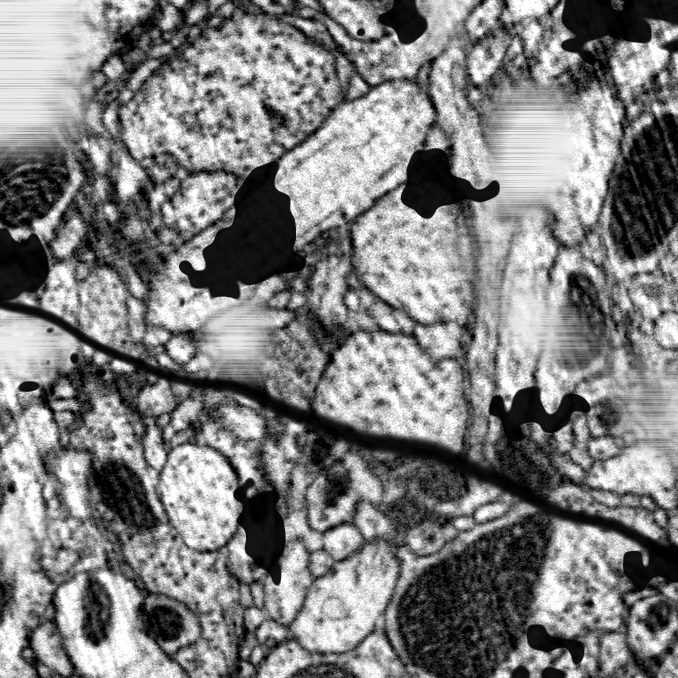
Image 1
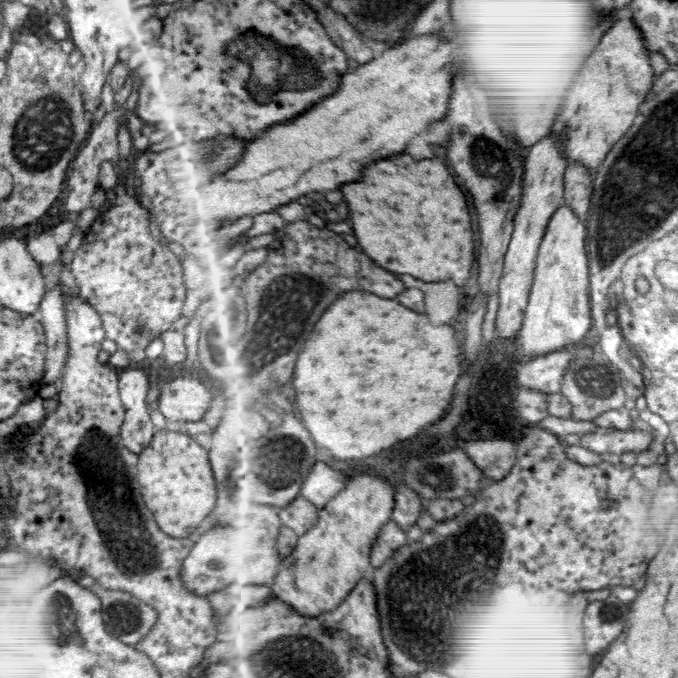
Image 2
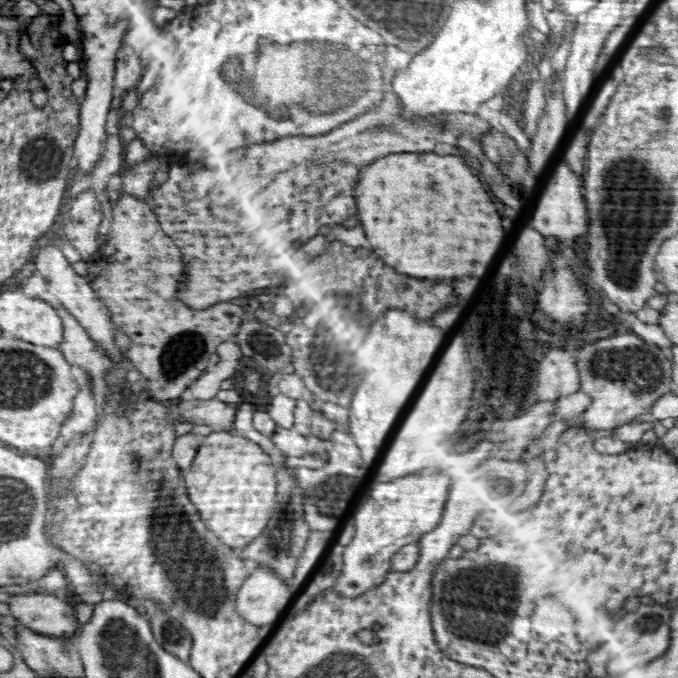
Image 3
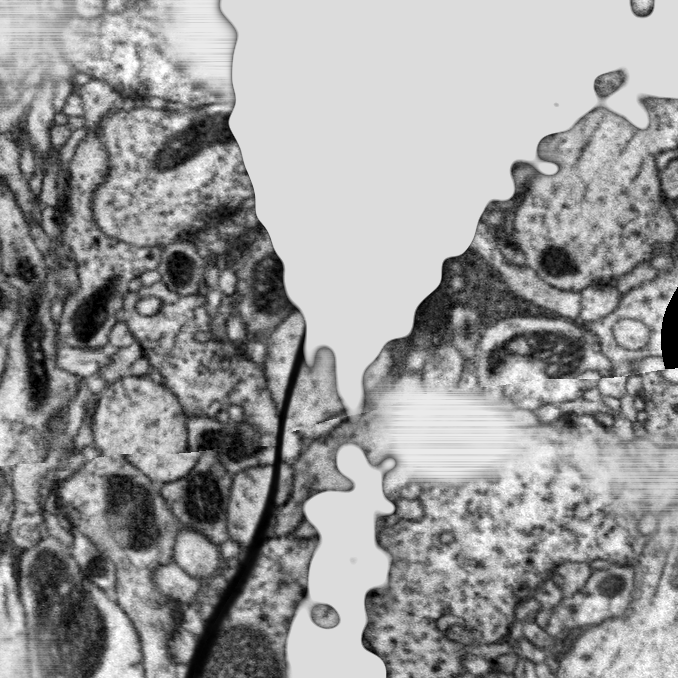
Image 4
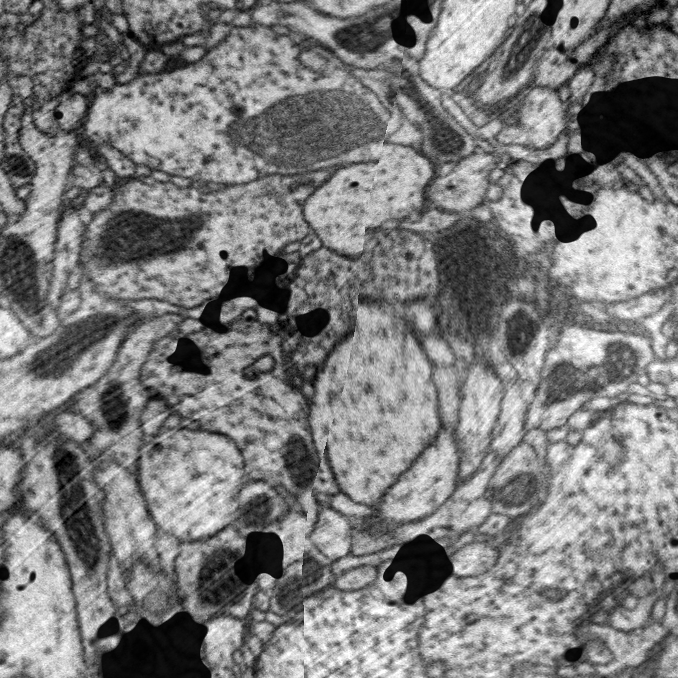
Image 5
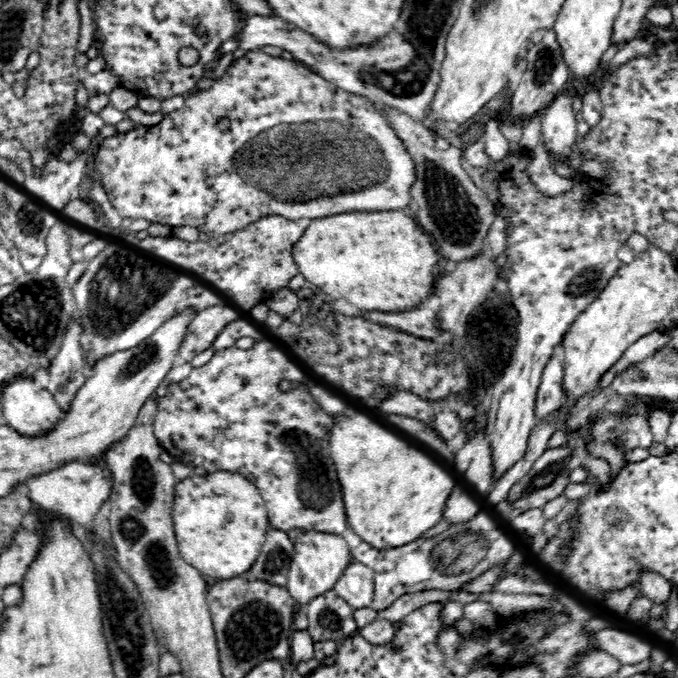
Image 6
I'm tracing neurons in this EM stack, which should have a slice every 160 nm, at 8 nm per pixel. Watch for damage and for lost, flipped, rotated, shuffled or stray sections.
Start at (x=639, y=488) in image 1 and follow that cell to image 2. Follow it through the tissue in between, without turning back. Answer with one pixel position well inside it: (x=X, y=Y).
(x=605, y=441)

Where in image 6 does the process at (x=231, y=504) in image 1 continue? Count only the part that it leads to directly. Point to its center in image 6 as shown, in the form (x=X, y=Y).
(x=220, y=520)

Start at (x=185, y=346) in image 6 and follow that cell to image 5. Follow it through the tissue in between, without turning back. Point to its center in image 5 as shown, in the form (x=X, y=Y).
(x=113, y=402)

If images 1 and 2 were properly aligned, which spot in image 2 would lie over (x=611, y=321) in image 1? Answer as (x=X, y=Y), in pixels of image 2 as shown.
(x=597, y=298)

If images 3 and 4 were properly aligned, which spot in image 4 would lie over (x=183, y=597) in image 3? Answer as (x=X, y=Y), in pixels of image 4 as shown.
(x=119, y=530)

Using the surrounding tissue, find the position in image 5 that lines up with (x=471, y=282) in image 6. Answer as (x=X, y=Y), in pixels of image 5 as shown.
(x=450, y=193)

